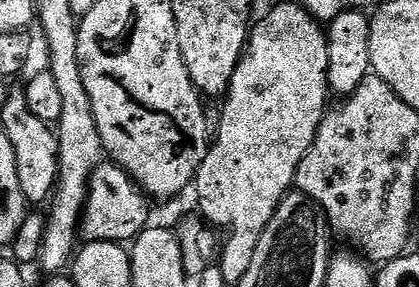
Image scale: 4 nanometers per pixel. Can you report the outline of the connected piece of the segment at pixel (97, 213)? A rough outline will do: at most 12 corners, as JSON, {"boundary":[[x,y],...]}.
{"boundary":[[118,163],[89,179],[84,242],[135,240],[150,196]]}

